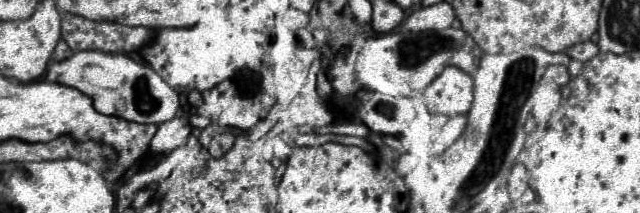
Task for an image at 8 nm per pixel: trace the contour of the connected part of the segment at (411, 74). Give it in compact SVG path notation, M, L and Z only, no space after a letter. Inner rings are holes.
M449 27L449 29L443 31L443 35L439 35L439 33L411 33L411 31L405 31L401 35L401 33L393 31L393 33L385 33L385 35L371 37L371 39L365 41L363 51L359 53L359 59L355 63L355 77L357 77L359 83L363 83L365 89L379 91L379 93L397 93L399 81L409 83L411 89L423 91L449 65L455 65L455 67L463 69L465 73L473 75L477 71L477 61L481 59L481 55L483 55L481 47L463 29Z

